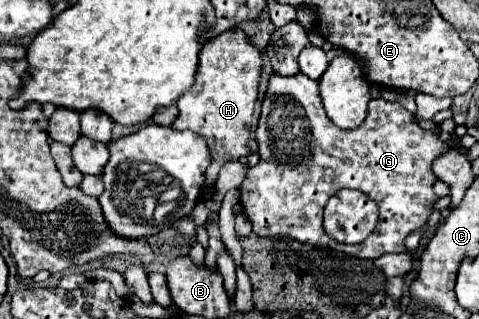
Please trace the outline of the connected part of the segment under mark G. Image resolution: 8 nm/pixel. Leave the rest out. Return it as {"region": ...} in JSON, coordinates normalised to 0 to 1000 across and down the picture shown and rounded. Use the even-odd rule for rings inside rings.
{"region":[[[633,229],[620,241],[566,235],[562,279],[545,329],[537,455],[545,505],[516,536],[516,555],[499,586],[503,649],[528,705],[528,730],[545,743],[603,737],[608,749],[653,774],[695,774],[762,812],[787,812],[804,793],[841,793],[846,743],[896,693],[900,649],[916,624],[904,605],[904,574],[912,567],[904,542],[904,505],[942,467],[937,448],[912,429],[912,417],[879,404],[871,379],[862,379],[862,361],[829,317],[779,310],[770,323],[770,354],[749,398],[729,411],[708,404],[674,342],[666,260]],[[712,592],[745,592],[779,624],[791,649],[787,712],[758,762],[708,768],[674,718],[674,649]]]}

